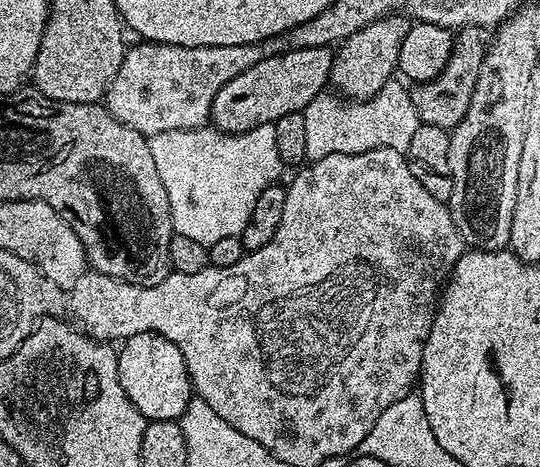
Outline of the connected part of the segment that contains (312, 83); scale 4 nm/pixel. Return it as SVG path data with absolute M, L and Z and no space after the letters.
M332 47L327 48L291 48L280 52L277 56L268 56L255 62L255 66L243 70L243 74L235 74L221 90L215 94L215 102L209 115L212 127L219 132L250 132L255 126L276 124L279 118L296 112L304 113L305 107L317 96L326 91L333 75Z

